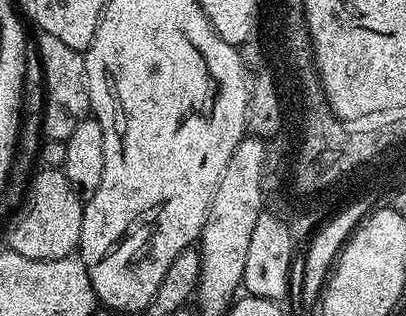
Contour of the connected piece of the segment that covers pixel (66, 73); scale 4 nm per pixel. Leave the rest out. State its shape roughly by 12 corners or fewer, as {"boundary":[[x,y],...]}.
{"boundary":[[36,39],[44,70],[43,138],[66,140],[89,118],[84,56]]}

